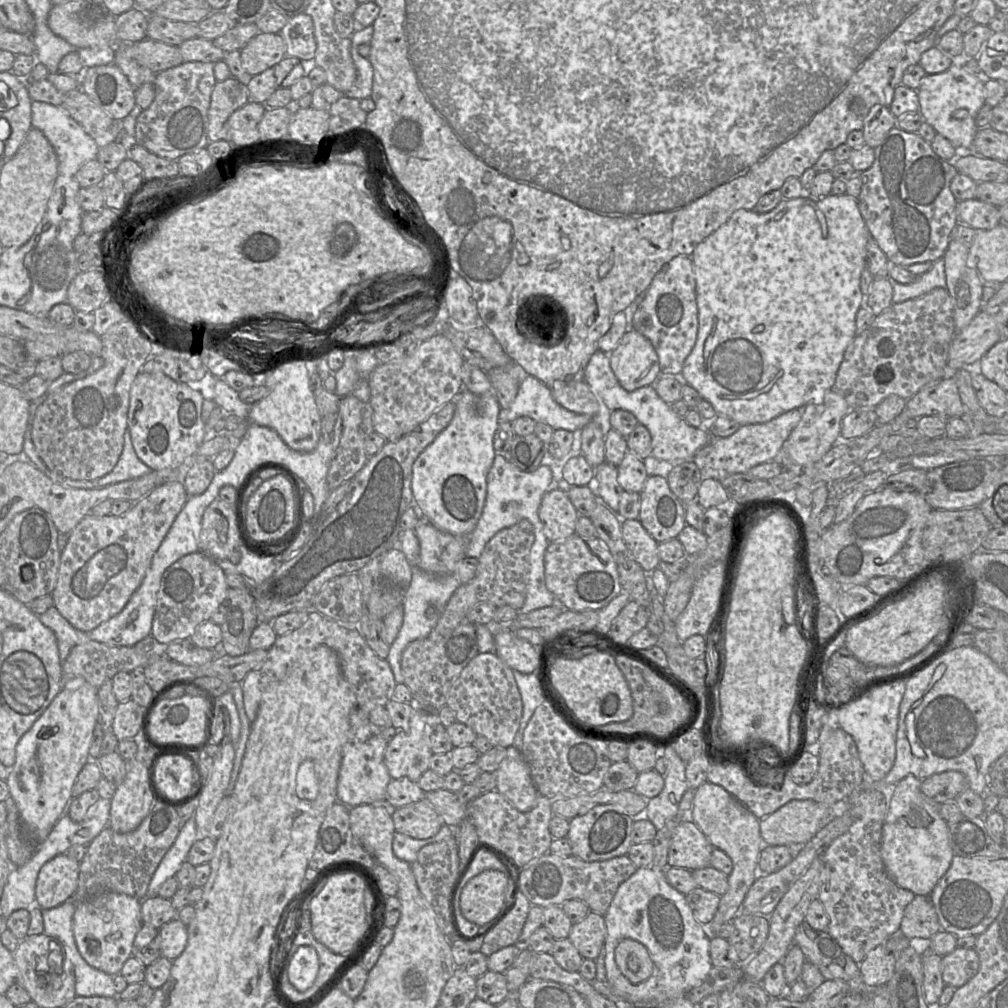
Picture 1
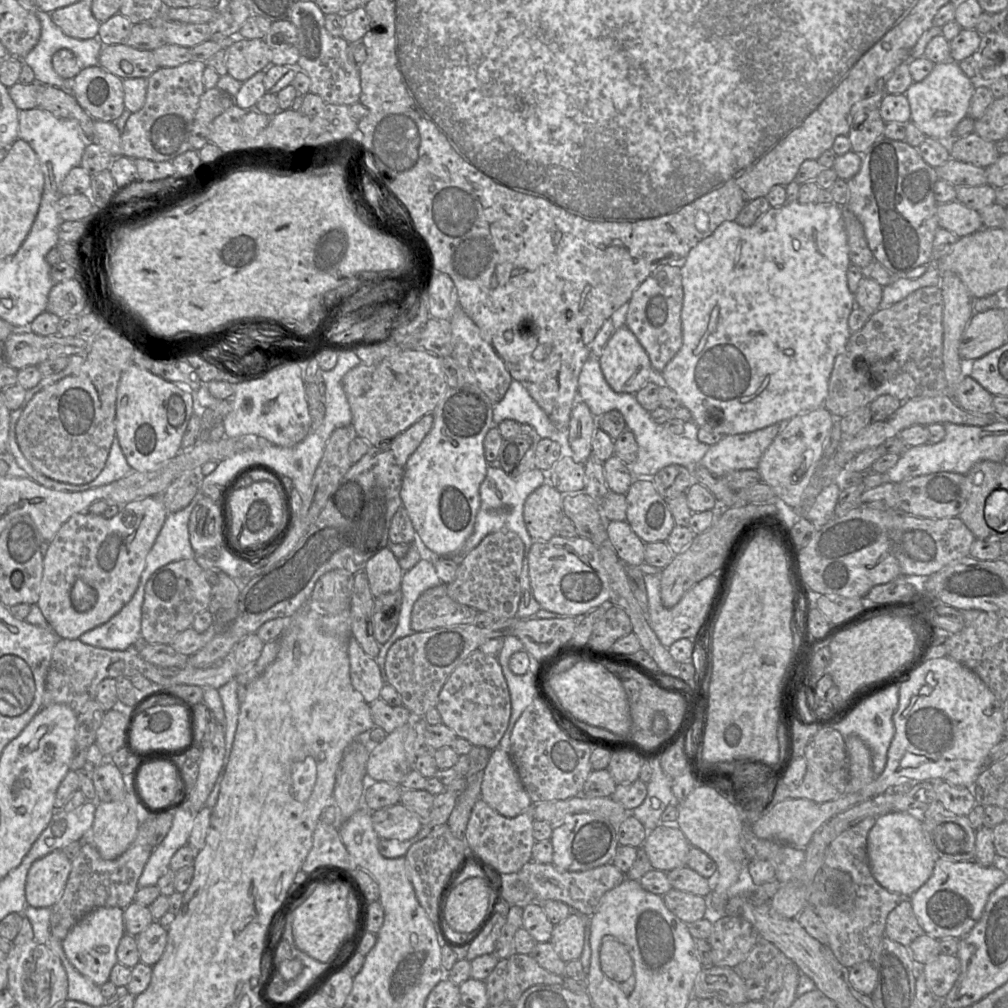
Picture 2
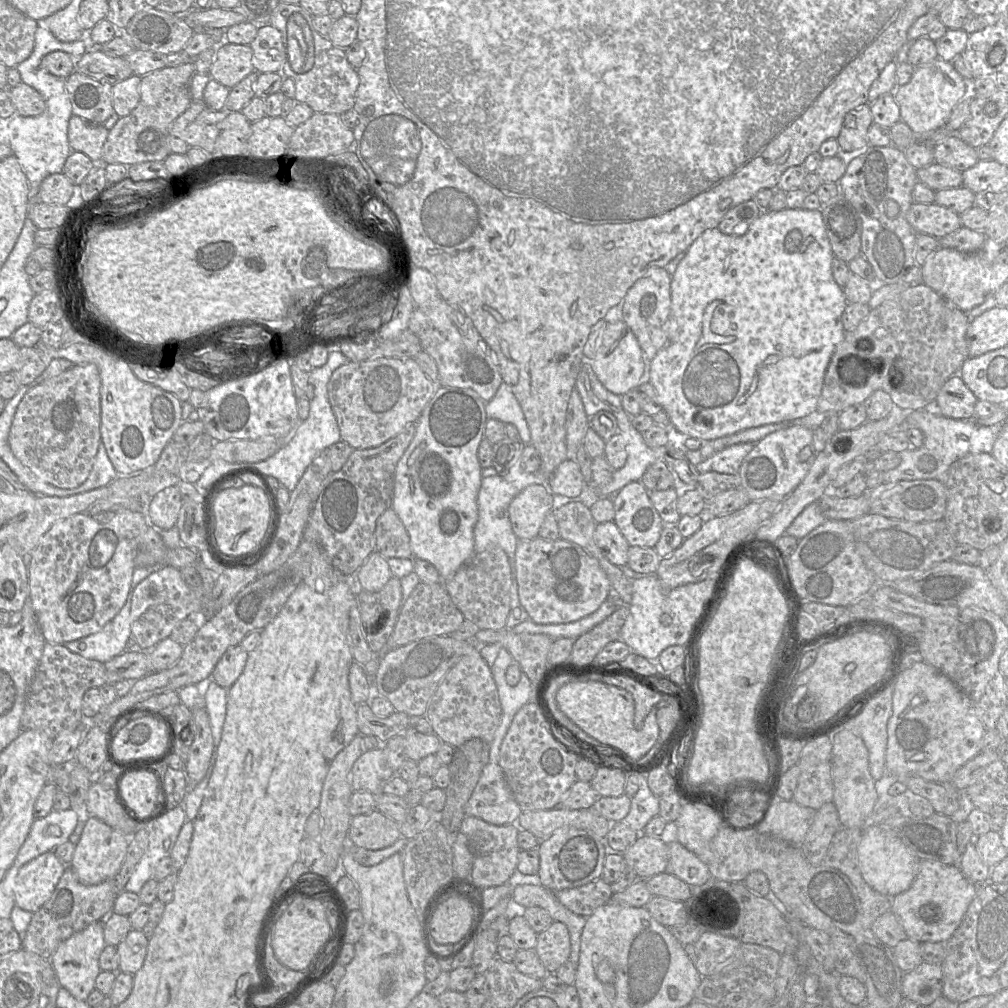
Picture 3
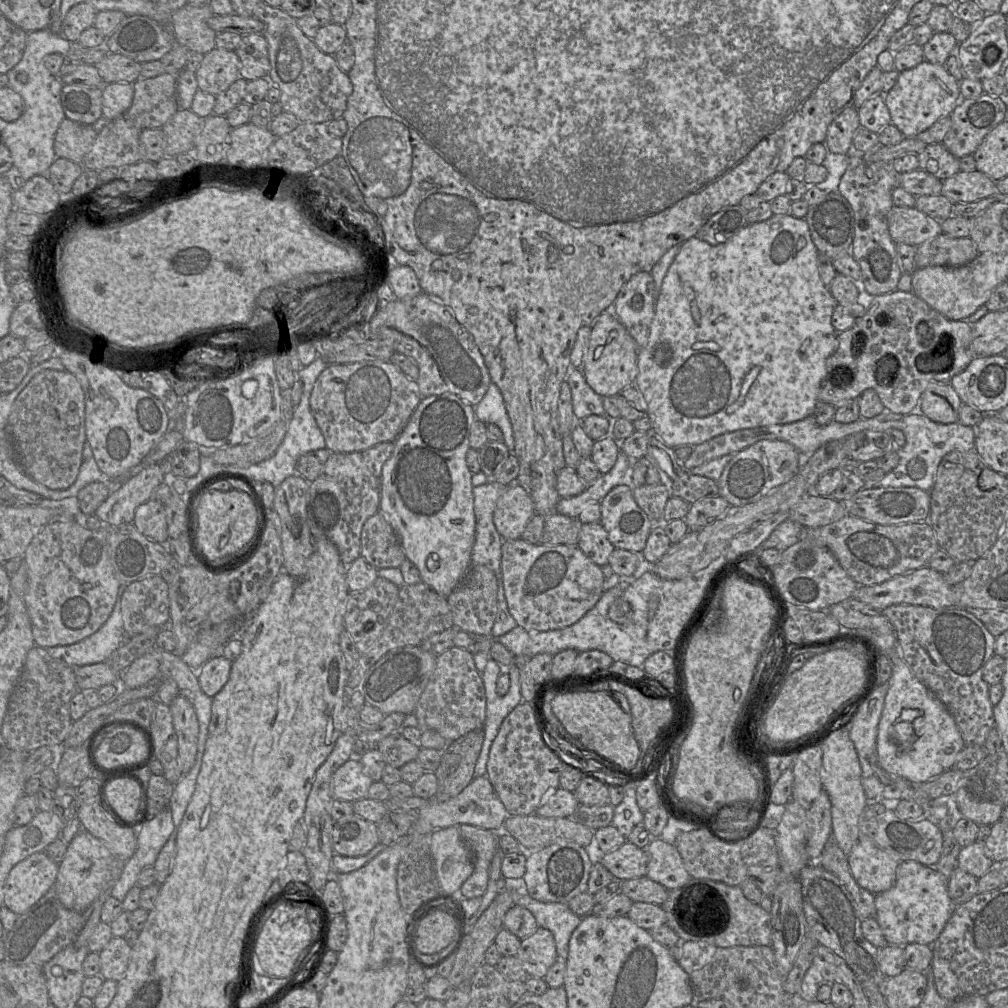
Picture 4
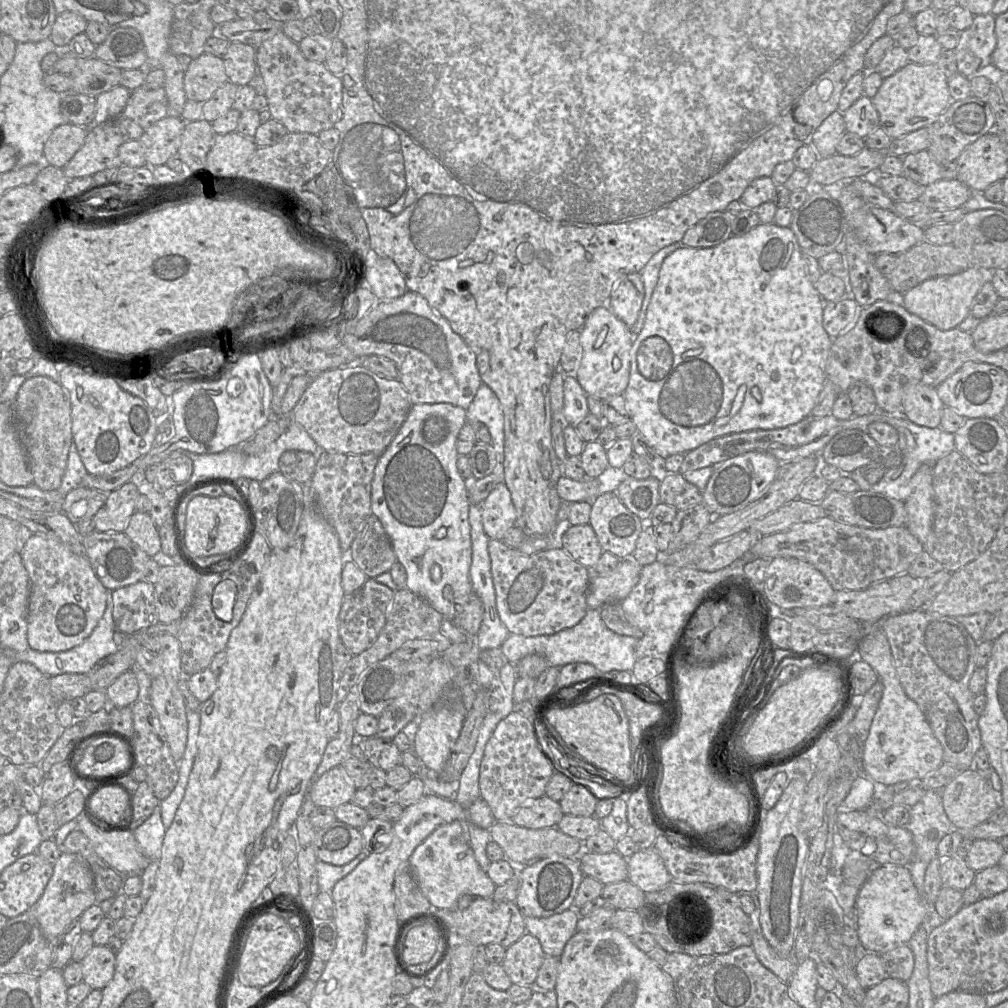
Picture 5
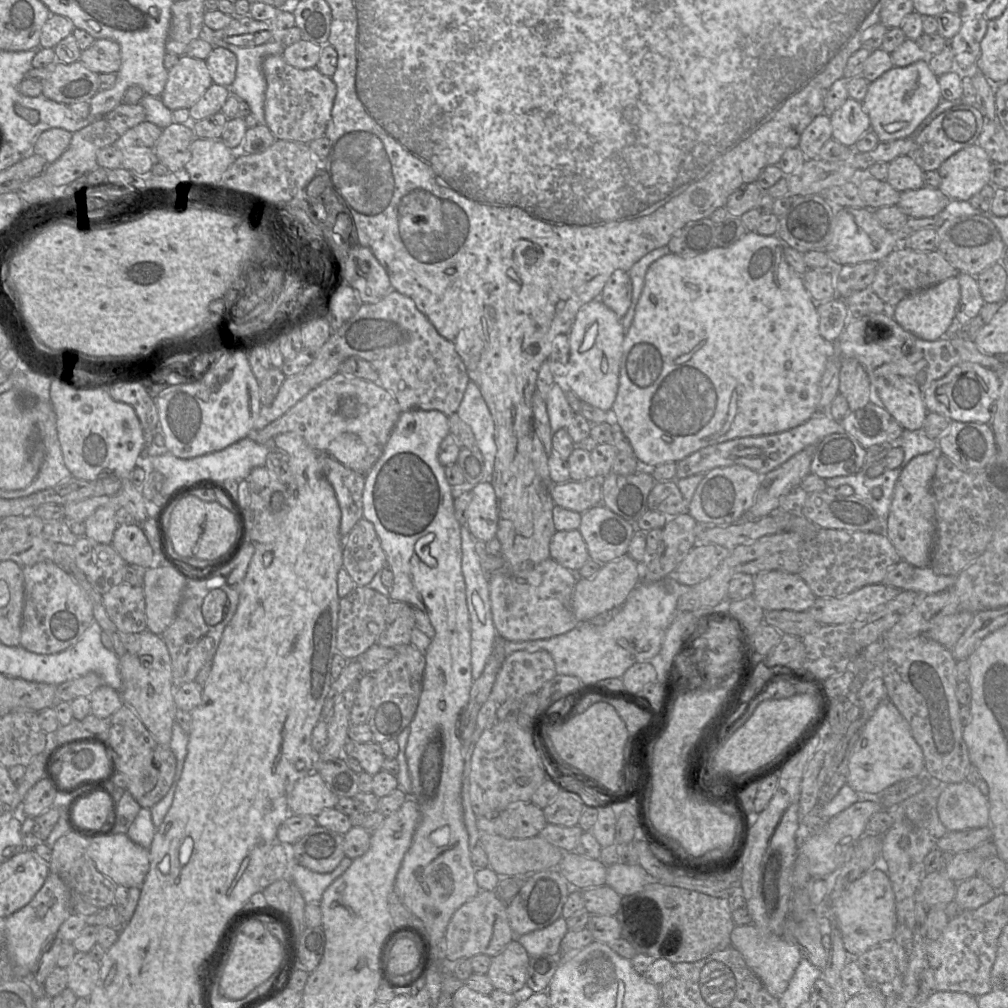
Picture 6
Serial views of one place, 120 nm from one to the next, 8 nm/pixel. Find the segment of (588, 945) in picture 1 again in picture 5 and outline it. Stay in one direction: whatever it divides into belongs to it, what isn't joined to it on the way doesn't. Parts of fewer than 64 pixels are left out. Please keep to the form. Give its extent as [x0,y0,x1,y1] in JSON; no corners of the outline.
[501,933,545,986]

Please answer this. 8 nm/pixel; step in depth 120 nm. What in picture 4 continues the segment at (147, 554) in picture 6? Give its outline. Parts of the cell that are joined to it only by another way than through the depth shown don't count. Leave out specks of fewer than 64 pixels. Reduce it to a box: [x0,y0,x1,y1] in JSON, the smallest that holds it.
[133,498,168,544]

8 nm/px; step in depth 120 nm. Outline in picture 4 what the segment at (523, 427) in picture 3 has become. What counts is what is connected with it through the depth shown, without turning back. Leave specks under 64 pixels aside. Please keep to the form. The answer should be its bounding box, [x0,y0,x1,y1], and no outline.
[475,383,514,454]

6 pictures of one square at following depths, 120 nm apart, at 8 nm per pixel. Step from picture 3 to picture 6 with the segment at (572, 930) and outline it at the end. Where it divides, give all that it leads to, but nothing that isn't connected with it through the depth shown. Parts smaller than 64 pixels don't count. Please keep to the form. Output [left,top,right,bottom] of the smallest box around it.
[514,917,567,957]

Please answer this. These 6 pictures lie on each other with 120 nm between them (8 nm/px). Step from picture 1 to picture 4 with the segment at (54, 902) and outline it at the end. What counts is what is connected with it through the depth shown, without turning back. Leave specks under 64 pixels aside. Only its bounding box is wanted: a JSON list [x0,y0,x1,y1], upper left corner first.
[4,852,59,915]

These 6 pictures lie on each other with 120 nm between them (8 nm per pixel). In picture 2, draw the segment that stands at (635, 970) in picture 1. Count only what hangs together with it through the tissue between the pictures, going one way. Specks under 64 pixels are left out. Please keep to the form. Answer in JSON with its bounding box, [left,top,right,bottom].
[600,938,633,983]

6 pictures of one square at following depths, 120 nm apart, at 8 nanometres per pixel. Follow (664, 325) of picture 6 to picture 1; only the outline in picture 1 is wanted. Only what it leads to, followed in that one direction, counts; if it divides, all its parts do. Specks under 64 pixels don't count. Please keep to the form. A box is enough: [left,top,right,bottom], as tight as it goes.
[681,194,870,425]

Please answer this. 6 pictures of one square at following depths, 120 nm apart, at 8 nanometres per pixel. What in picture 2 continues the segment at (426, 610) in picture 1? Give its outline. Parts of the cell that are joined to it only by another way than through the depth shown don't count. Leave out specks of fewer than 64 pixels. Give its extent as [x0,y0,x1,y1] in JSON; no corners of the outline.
[375,560,442,679]

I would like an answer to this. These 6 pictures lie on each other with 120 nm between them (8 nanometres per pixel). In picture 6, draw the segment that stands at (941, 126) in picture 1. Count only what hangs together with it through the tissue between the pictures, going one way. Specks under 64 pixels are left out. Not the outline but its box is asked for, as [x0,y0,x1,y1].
[862,60,941,142]

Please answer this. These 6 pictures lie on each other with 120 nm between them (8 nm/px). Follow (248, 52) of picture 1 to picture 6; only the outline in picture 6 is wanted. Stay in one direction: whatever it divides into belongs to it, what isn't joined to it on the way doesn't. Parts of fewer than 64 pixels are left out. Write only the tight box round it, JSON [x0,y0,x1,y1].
[160,56,213,111]

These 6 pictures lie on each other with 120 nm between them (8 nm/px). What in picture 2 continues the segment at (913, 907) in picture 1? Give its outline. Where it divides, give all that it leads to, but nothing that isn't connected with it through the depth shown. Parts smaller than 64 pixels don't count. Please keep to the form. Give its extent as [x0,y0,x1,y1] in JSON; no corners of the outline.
[884,899,924,947]

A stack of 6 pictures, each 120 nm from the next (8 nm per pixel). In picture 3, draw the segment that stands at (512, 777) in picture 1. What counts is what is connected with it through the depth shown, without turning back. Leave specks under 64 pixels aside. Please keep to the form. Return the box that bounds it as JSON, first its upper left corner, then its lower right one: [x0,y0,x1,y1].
[465,763,522,826]

